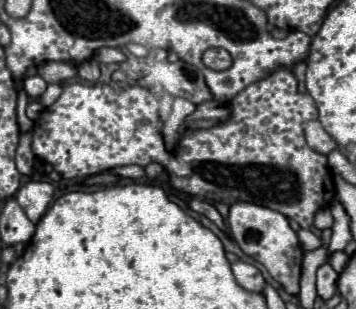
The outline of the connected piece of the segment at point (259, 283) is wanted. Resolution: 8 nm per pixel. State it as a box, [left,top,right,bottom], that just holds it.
[232,260,266,292]

